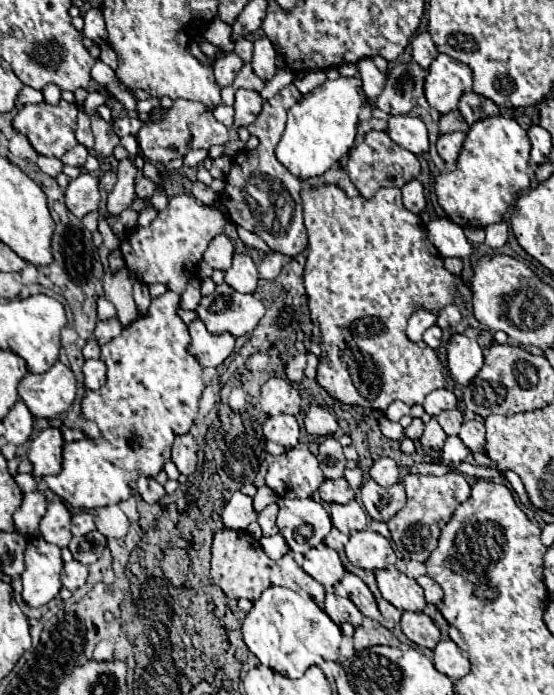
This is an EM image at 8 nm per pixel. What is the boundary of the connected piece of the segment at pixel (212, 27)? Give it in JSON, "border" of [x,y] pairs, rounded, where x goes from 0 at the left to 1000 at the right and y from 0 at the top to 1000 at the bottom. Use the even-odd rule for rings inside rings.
{"border":[[[394,24],[372,36],[368,45],[368,56],[383,65],[390,65],[397,73],[404,76],[419,76],[422,73],[422,59],[419,59],[419,39],[404,30],[397,30]]]}

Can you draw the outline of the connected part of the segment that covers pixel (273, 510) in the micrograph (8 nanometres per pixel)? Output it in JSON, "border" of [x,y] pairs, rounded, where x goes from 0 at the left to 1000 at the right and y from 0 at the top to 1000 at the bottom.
{"border":[[[487,724],[477,735],[469,735],[466,753],[469,753],[477,770],[498,770],[502,767],[502,761],[498,761],[498,738],[502,738],[498,724]]]}

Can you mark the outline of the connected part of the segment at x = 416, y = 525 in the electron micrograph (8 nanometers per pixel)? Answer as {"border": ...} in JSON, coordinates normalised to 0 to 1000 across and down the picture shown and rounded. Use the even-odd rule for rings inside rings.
{"border":[[[809,681],[798,686],[780,683],[733,683],[726,689],[726,698],[733,698],[736,724],[733,729],[715,738],[700,750],[700,761],[708,767],[708,778],[715,781],[715,790],[733,807],[758,807],[769,810],[776,796],[791,784],[791,773],[798,758],[816,747],[823,729],[838,724],[848,715],[848,695],[838,689],[834,681]]]}

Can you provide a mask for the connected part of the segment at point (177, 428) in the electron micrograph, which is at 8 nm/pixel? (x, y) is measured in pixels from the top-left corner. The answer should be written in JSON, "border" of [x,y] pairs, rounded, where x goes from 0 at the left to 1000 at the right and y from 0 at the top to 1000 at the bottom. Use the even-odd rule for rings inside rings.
{"border":[[[300,419],[274,430],[267,447],[256,453],[256,462],[289,479],[242,479],[242,465],[235,465],[220,473],[217,485],[184,496],[181,517],[191,522],[191,551],[181,560],[157,561],[146,578],[152,600],[177,612],[184,629],[119,637],[112,678],[105,683],[61,686],[32,681],[29,695],[43,709],[61,706],[79,692],[130,729],[181,732],[231,718],[235,692],[249,689],[249,683],[278,686],[296,672],[307,660],[314,629],[339,623],[350,612],[357,577],[372,557],[368,528],[339,508],[343,485],[332,462],[321,456],[321,442],[325,424]],[[264,557],[267,574],[260,574]]]}

